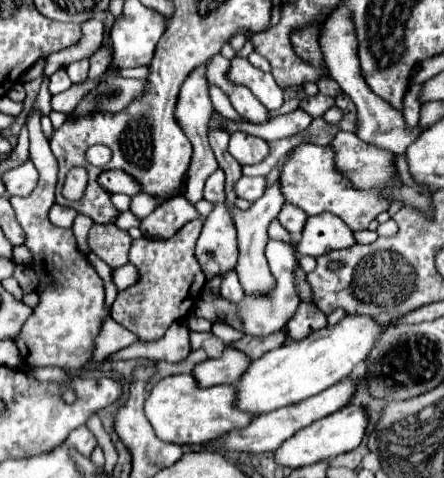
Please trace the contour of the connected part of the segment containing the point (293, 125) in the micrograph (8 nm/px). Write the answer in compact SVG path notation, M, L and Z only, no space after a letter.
M295 110L295 112L289 112L289 114L277 116L277 118L269 120L269 122L265 122L265 124L239 124L239 122L225 120L221 114L217 114L217 116L221 118L221 122L231 126L231 132L235 132L239 128L239 130L243 130L247 134L265 138L269 142L287 138L287 136L293 136L293 134L299 134L313 122L313 118L307 112L303 112L303 110Z

